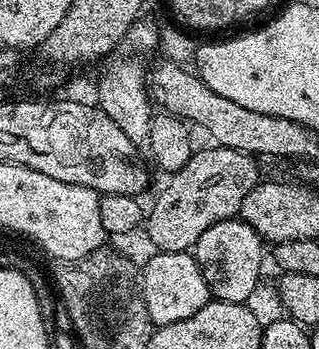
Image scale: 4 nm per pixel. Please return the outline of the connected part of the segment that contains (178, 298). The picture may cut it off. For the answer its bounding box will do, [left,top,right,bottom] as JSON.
[140,251,212,328]

